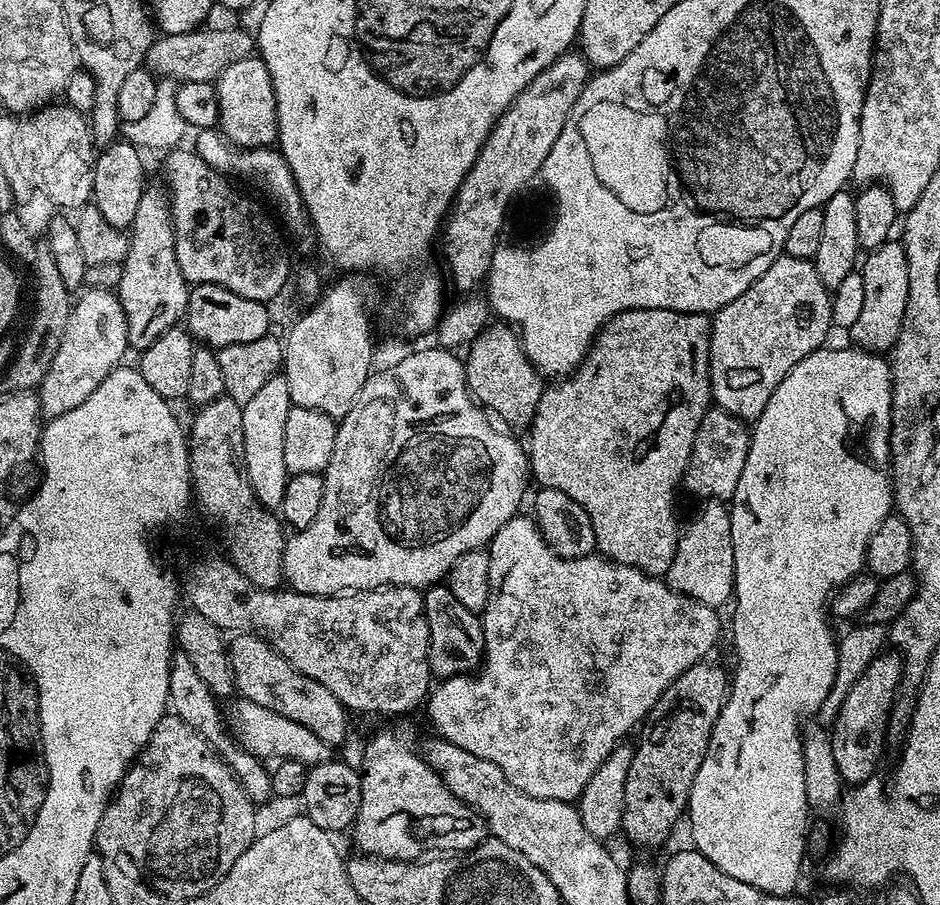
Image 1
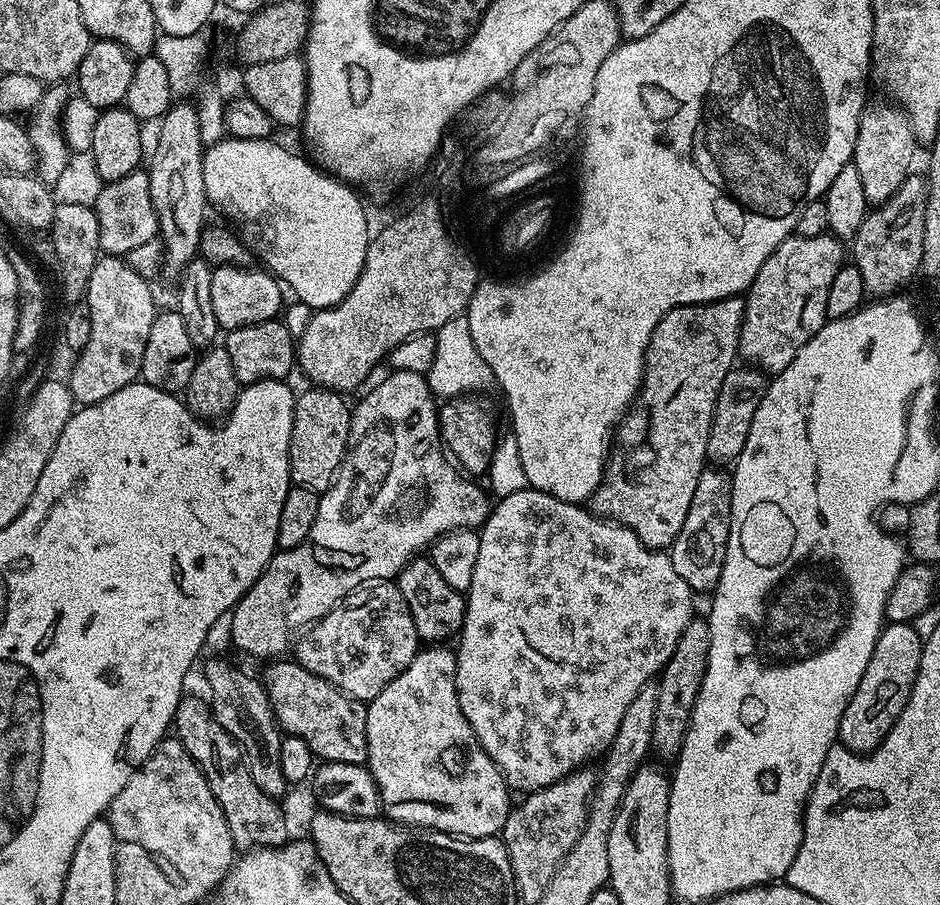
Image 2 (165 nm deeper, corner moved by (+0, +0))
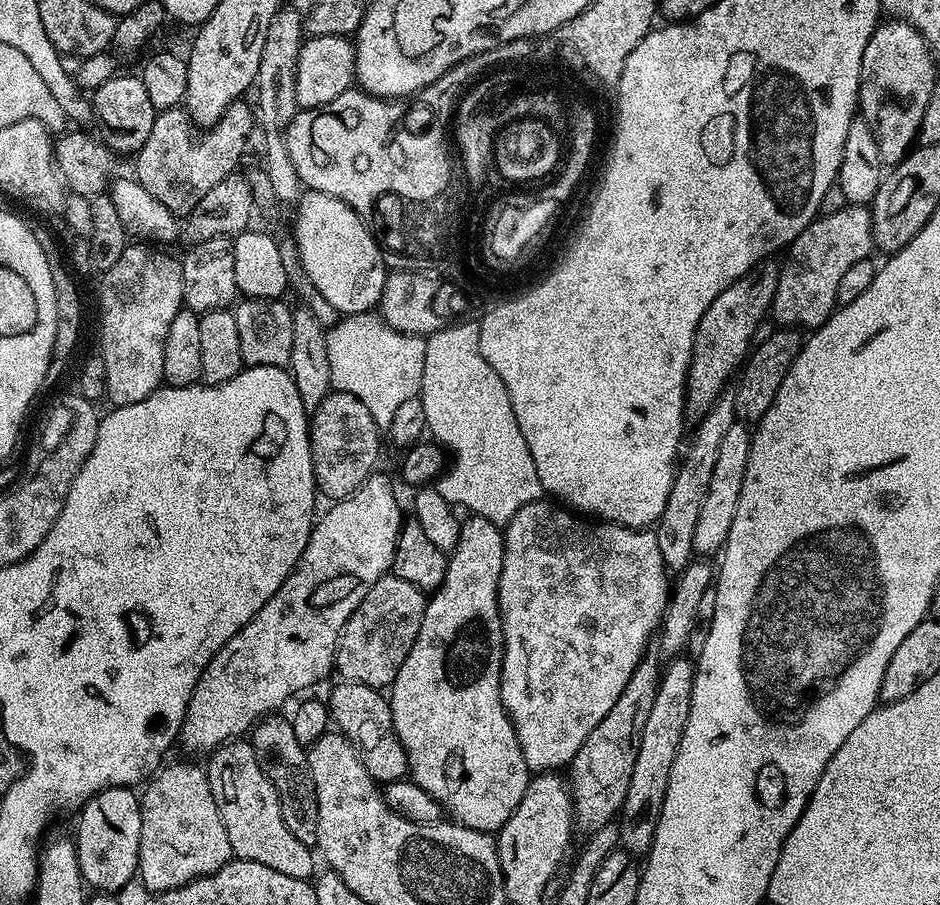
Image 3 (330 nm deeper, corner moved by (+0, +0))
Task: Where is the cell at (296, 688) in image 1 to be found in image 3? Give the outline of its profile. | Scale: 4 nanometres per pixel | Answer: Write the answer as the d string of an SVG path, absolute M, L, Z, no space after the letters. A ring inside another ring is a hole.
M340 682L332 692L332 700L330 699L331 723L357 750L368 754L364 756L366 770L381 785L389 784L391 780L403 780L409 775L408 755L396 737L388 701L389 697L381 689L351 682ZM375 748L380 748L380 756L370 756L368 753Z

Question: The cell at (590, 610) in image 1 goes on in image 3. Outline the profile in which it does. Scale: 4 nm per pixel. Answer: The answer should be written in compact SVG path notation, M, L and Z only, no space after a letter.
M544 498L522 506L522 510L518 510L514 518L510 518L503 533L504 557L502 558L502 574L498 582L498 606L504 631L500 693L504 709L508 712L508 717L512 719L512 725L518 734L518 742L522 746L522 758L526 758L528 769L536 774L556 772L567 769L571 765L574 754L582 750L582 742L590 738L594 726L598 726L598 722L602 722L602 718L610 714L614 702L618 702L622 690L626 690L626 682L630 682L630 674L634 674L634 666L638 666L638 662L644 657L649 647L648 639L651 636L653 639L657 635L660 621L664 618L670 595L670 573L662 562L662 553L658 550L655 531L597 522L595 519L585 518L559 503L549 502Z

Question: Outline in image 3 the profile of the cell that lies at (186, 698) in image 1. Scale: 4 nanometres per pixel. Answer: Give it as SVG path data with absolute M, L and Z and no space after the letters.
M237 738L220 745L207 760L210 790L214 794L222 826L226 826L233 857L237 860L262 862L262 866L270 866L270 870L278 870L278 874L290 874L290 878L308 880L313 875L313 849L298 842L298 838L294 838L294 834L286 830L286 822L282 822L282 806L278 802L278 793L270 778L266 778L261 770L260 759L251 743Z

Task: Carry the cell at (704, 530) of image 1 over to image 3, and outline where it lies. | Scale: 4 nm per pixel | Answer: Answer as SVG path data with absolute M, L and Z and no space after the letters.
M737 422L726 430L722 443L718 445L718 458L714 461L714 475L710 477L710 494L702 505L702 514L698 514L698 526L694 529L693 553L704 558L712 558L728 542L730 526L734 526L734 514L738 510L738 498L742 494L742 482L746 478L748 451L752 449L752 432L749 425Z

